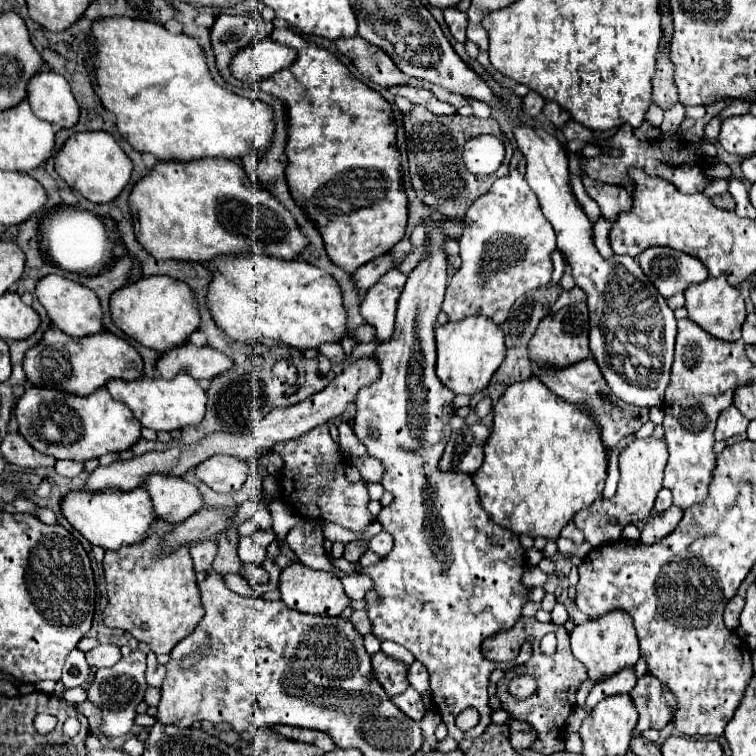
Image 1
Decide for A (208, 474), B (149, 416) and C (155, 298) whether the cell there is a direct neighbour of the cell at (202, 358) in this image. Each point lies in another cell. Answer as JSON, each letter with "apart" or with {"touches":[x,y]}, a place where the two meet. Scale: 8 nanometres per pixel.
{"A":"apart","B":{"touches":[177,375]},"C":{"touches":[173,348]}}

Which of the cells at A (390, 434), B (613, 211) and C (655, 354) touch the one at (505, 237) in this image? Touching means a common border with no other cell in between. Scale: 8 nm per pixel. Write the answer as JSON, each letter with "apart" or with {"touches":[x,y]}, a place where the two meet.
{"A":{"touches":[444,296]},"B":"apart","C":{"touches":[540,208]}}

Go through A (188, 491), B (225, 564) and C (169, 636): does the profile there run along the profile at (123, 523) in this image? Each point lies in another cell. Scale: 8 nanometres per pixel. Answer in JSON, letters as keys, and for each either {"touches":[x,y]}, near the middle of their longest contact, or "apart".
{"A":{"touches":[151,500]},"B":"apart","C":{"touches":[127,545]}}

